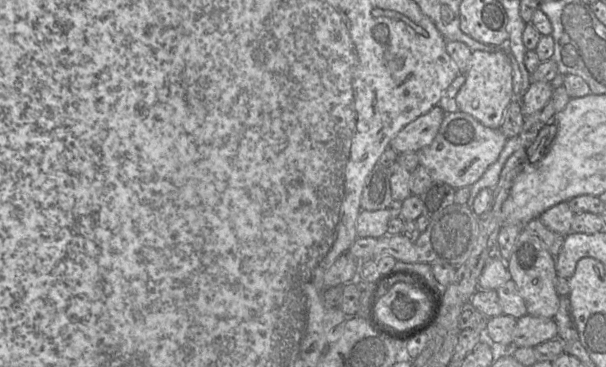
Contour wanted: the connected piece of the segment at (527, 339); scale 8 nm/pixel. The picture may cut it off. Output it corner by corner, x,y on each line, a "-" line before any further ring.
526,314
516,321
512,347
535,347
556,337
558,337
558,331
554,318

